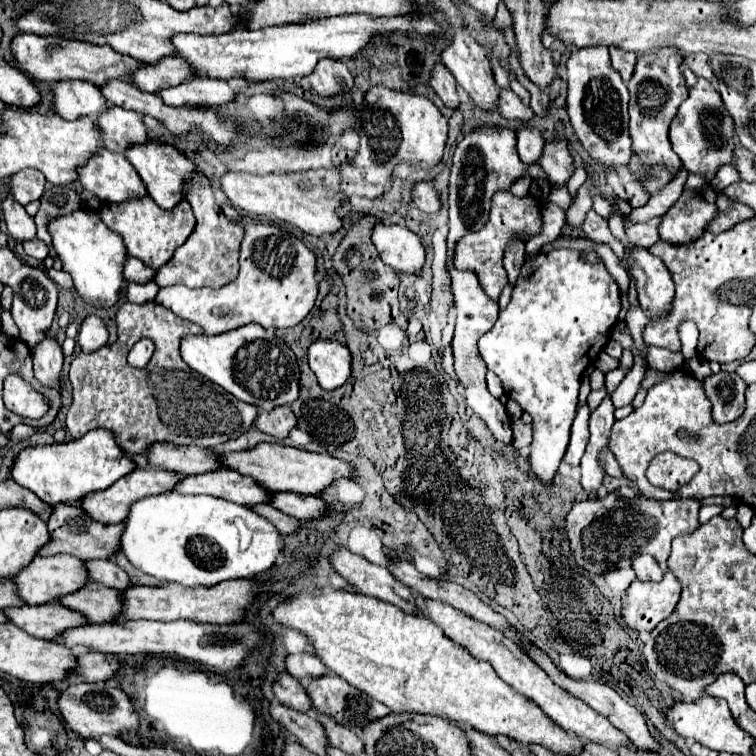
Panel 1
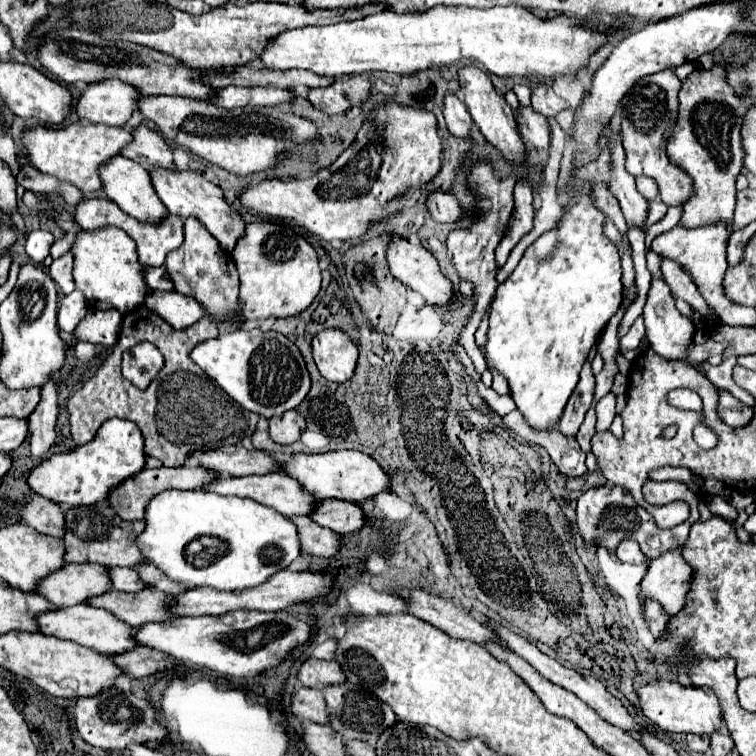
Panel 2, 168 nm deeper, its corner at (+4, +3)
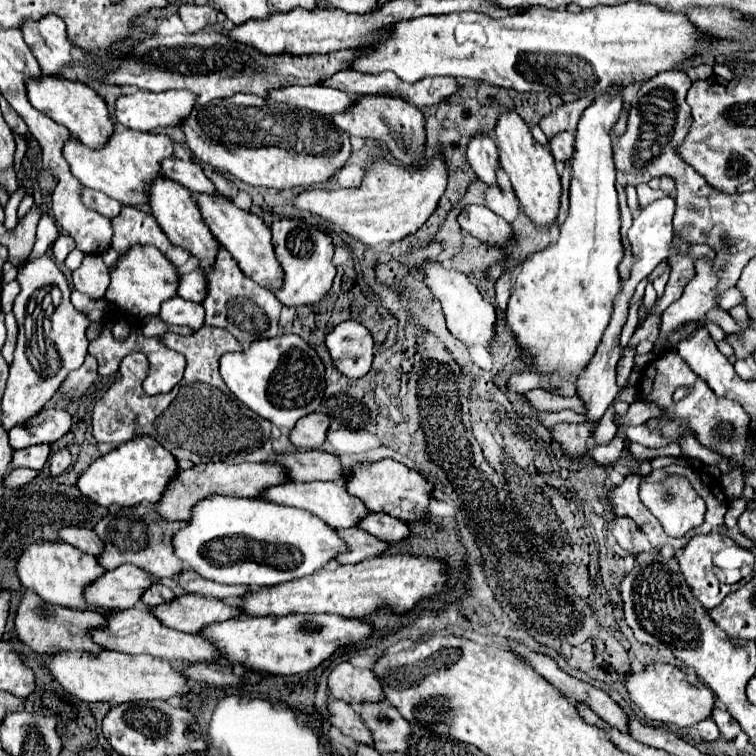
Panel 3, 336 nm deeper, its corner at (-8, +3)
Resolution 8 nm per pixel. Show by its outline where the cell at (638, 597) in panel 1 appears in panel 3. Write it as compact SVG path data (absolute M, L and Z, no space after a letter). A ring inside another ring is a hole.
M710 533L710 537L694 535L694 537L688 541L688 545L676 555L676 557L678 557L680 571L682 571L682 575L684 575L686 583L688 583L688 587L692 589L692 595L702 603L702 607L704 607L704 605L710 605L710 609L712 609L712 607L720 605L720 603L724 601L724 597L730 593L730 583L726 583L726 575L724 575L724 571L722 571L720 567L714 565L714 573L712 573L712 561L714 564L714 555L716 555L720 549L726 549L726 547L730 547L730 545L738 544L735 541L732 541L732 539L728 539L726 535L720 535L720 533Z

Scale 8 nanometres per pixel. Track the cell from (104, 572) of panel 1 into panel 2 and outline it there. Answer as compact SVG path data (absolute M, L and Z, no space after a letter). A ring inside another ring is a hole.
M110 569L110 573L112 573L112 587L116 591L138 593L146 587L134 569Z

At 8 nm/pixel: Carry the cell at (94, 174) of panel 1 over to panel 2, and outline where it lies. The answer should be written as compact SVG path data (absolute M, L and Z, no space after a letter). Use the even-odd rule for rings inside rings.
M114 157L112 161L108 161L108 165L104 165L100 169L100 179L102 179L102 187L104 187L102 191L108 195L108 199L116 201L116 205L120 205L120 209L124 209L128 215L136 217L138 221L156 225L158 221L164 221L164 217L168 217L166 205L156 195L152 181L150 181L152 177L150 177L148 169L144 169L142 165L136 165L134 161L128 161L124 157Z

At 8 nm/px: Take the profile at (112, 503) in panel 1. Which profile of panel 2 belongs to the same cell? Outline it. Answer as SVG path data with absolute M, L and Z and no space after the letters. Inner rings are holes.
M182 465L182 467L160 467L160 469L142 469L136 477L132 477L132 481L128 481L128 485L120 485L120 489L116 489L116 493L112 493L110 497L110 505L120 513L120 517L124 517L126 521L142 521L144 519L144 511L150 503L152 497L156 497L162 491L168 489L202 489L206 485L210 485L212 481L216 481L220 475L214 473L212 469L200 467L200 465Z

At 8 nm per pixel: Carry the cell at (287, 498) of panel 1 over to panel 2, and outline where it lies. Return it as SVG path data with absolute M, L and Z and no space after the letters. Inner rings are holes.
M320 501L320 505L310 515L316 523L346 535L360 531L366 525L366 515L358 505L348 501Z

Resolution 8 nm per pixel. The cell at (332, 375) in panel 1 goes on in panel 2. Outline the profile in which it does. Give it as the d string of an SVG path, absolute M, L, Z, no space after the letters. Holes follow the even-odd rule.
M324 329L312 339L314 361L324 379L344 383L354 375L358 361L356 343L340 329Z

